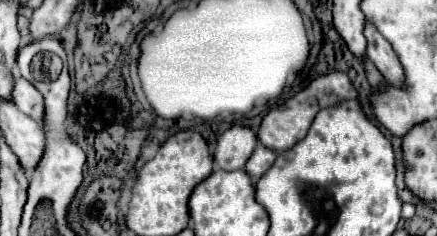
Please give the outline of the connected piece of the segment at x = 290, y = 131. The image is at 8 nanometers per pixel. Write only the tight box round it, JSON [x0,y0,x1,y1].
[258,73,356,153]

